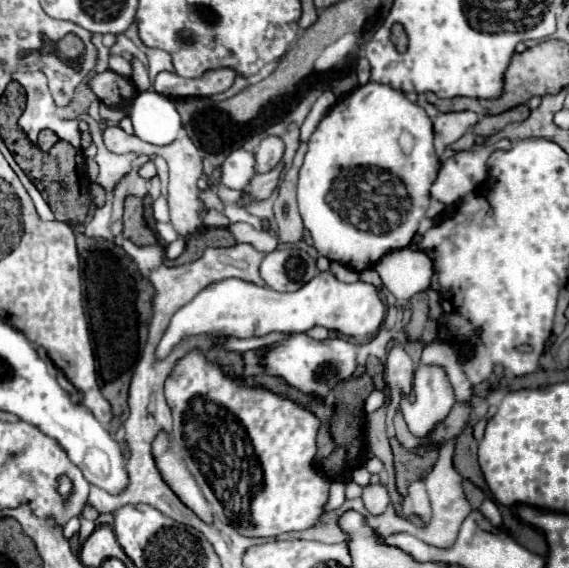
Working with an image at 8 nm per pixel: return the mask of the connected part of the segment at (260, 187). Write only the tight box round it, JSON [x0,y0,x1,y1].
[245,163,285,199]

